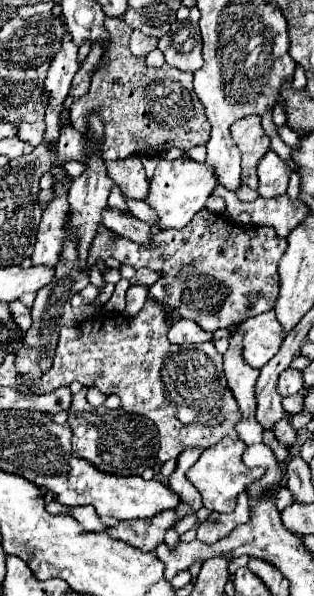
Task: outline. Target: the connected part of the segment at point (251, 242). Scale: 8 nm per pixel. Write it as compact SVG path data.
M201 209L183 229L151 235L149 245L139 245L127 237L115 235L101 223L87 261L89 269L99 259L107 261L113 257L121 265L133 269L149 267L159 271L161 277L149 287L149 295L183 319L191 319L201 325L201 329L215 333L217 329L229 329L245 317L273 309L279 295L277 263L285 251L287 241L279 239L275 229L255 225L245 227L225 215Z

